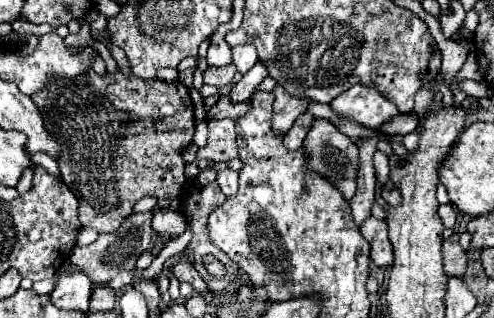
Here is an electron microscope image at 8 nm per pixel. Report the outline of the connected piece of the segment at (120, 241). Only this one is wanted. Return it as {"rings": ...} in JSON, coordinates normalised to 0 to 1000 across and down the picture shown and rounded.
{"rings":[[[271,670],[247,695],[247,714],[231,733],[206,733],[186,770],[154,777],[142,802],[142,821],[158,833],[190,890],[215,896],[243,852],[271,852],[275,814],[304,777],[308,764],[308,670]]]}

